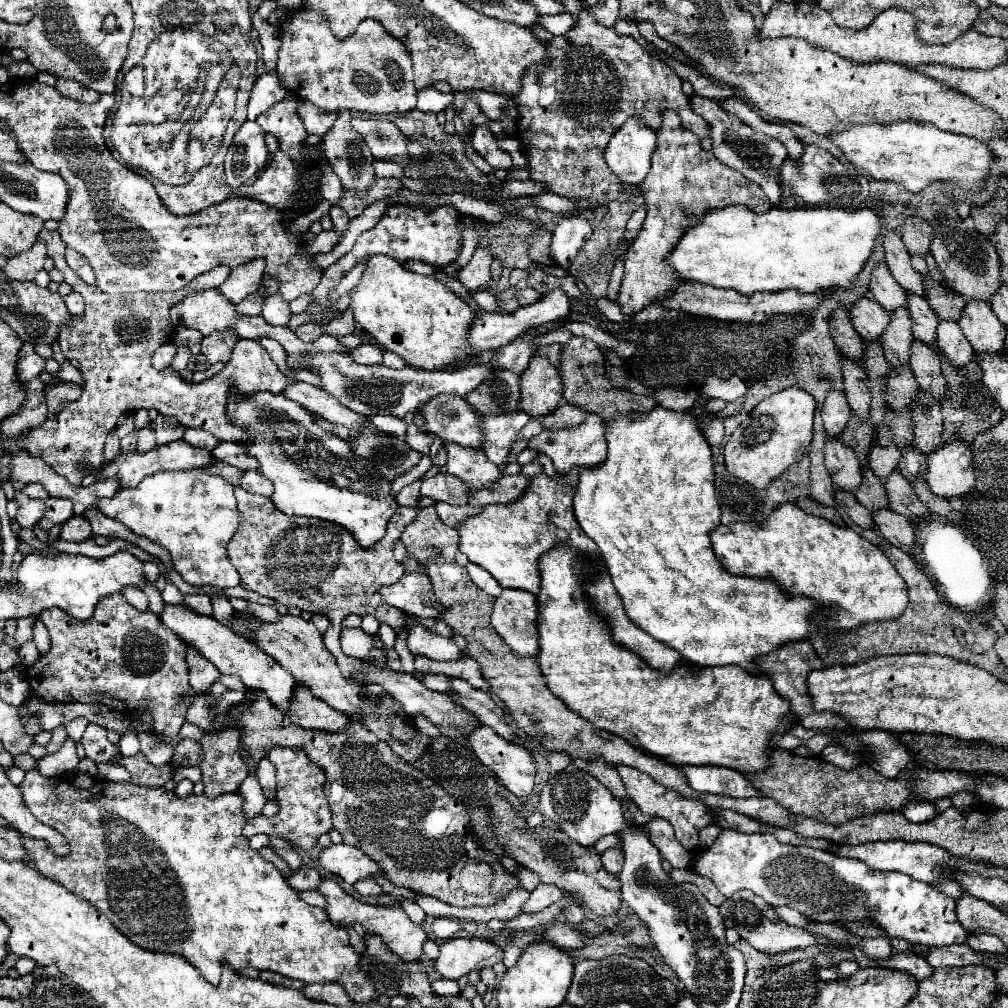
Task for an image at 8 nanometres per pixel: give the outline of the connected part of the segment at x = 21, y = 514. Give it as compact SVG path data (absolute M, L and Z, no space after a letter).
M16 492L14 498L18 502L16 522L22 528L32 528L42 518L42 514L44 514L44 502L42 500L30 500L24 492Z

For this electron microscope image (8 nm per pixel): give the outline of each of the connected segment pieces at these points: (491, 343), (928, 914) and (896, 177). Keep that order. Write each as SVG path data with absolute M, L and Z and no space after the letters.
M552 290L548 292L540 302L536 304L530 304L530 306L524 306L524 308L518 308L516 312L512 314L502 314L502 312L478 312L476 318L474 318L474 326L470 326L468 330L468 340L470 342L470 352L472 354L480 354L484 350L494 350L494 348L500 348L508 342L512 342L516 336L520 336L524 330L528 328L534 328L534 326L542 326L546 322L552 322L552 320L562 320L568 316L568 296L562 292L562 290Z
M722 830L710 848L694 854L690 868L710 878L726 898L738 890L752 890L766 902L786 904L816 922L872 920L888 938L902 938L930 948L966 944L968 940L968 932L954 916L956 900L932 884L918 882L908 874L870 870L864 862L834 856L832 852L780 844L772 834Z
M894 122L888 126L882 124L854 124L846 130L838 130L828 136L830 142L834 142L842 154L844 160L850 162L854 168L864 170L868 176L876 180L892 180L906 186L910 192L920 192L934 180L950 180L954 186L960 186L962 190L978 190L982 180L988 174L992 150L978 142L976 138L962 138L962 134L946 134L944 130L938 130L936 126L926 126L926 122Z

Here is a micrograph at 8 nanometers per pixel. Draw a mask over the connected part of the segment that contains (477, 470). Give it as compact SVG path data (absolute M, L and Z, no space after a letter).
M444 442L444 448L448 452L446 472L464 480L468 488L488 488L500 478L500 468L494 466L482 450L470 450L452 442Z

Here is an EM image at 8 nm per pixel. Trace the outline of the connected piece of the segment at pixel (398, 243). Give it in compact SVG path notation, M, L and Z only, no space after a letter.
M394 204L386 210L386 214L380 218L380 222L362 232L354 244L354 248L342 256L338 262L328 266L322 274L322 282L316 286L312 292L312 300L330 308L328 304L328 292L340 282L340 278L354 268L356 264L364 262L366 258L374 254L386 254L390 258L396 258L400 262L408 260L420 260L430 266L444 268L448 264L454 264L458 254L460 254L460 242L462 242L462 232L458 228L460 214L452 204L444 204L438 208L424 208L424 206L406 206L406 204Z

